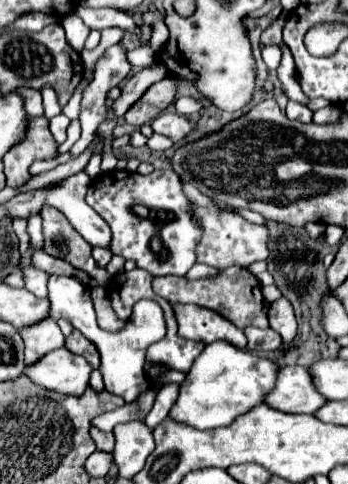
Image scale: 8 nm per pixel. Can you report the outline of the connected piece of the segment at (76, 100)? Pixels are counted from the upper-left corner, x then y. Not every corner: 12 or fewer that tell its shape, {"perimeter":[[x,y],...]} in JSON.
{"perimeter":[[83,78],[75,89],[63,113],[69,119],[78,119],[82,91],[88,84]]}

